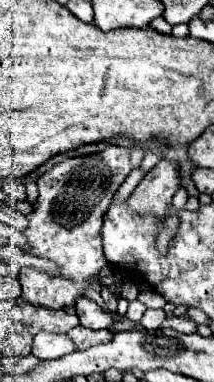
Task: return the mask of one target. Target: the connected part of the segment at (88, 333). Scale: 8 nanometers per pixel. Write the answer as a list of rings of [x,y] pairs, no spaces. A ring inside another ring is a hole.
[[[77,326],[73,330],[69,330],[69,338],[77,344],[79,350],[85,350],[85,348],[91,348],[91,346],[97,346],[97,344],[107,344],[113,340],[113,332],[111,330],[89,330],[89,328],[83,328],[83,326]]]

